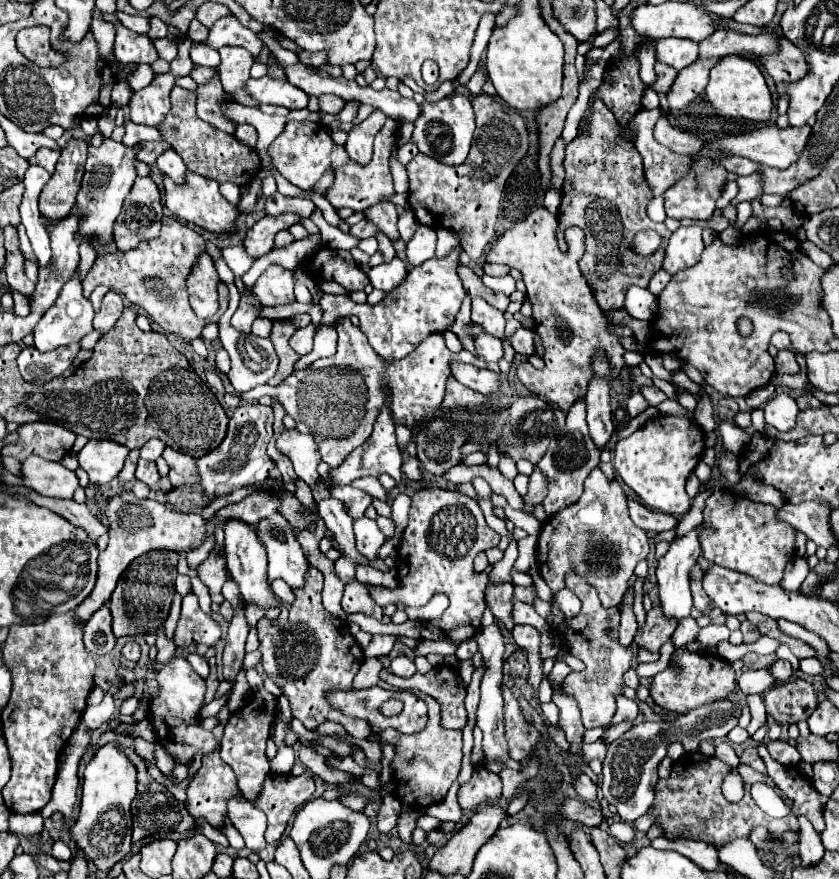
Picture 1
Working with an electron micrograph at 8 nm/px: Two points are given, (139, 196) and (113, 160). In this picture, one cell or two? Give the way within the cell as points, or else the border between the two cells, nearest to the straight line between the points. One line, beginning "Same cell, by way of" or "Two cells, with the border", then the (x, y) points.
Two cells, with the border (114, 241), (116, 219), (120, 216), (124, 201), (130, 194), (137, 176)

